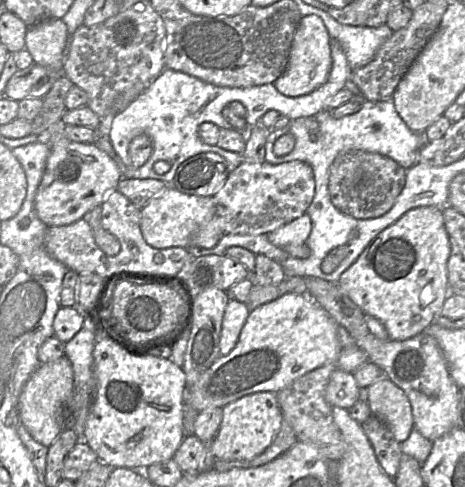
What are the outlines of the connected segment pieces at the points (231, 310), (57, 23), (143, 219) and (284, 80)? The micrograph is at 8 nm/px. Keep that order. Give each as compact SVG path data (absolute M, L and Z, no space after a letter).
M229 300L224 311L220 332L221 356L228 355L234 349L248 315L249 310L246 303Z
M51 19L29 26L25 36L25 49L34 63L56 72L63 72L67 26L62 19Z
M167 185L140 209L140 228L148 245L156 249L172 247L212 248L224 235L211 196L188 195Z
M318 16L302 17L293 36L287 67L273 82L276 90L288 97L298 97L309 94L323 85L331 69L330 39L325 25Z

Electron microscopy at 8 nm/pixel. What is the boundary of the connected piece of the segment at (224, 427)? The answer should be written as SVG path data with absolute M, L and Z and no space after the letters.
M273 392L247 394L222 408L222 420L209 449L215 459L248 461L262 454L280 430L283 414Z

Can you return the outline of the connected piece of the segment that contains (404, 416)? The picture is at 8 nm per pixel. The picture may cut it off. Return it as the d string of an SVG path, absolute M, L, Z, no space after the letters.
M383 375L368 387L371 414L383 421L396 441L404 442L414 428L411 403L406 393Z

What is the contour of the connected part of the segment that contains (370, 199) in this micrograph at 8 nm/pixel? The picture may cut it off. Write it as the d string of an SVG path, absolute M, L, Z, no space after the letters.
M349 150L339 154L330 166L328 190L331 202L343 214L356 219L375 219L394 205L406 181L407 170L378 153Z

